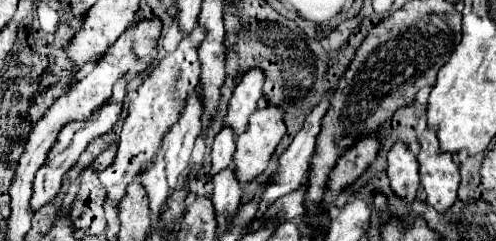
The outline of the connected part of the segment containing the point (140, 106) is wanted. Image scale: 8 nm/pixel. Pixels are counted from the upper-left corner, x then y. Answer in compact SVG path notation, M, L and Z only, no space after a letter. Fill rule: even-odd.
M197 25L189 35L181 39L179 47L173 53L165 55L165 59L149 73L149 77L137 89L137 95L131 99L129 115L123 121L123 131L119 135L117 157L105 171L101 171L101 183L107 189L107 205L117 207L117 199L125 195L125 187L129 185L129 181L133 181L137 171L145 163L149 163L149 159L153 159L165 131L177 121L177 115L181 113L181 91L191 91L199 83L201 61L197 57L197 49L203 39L205 29Z

